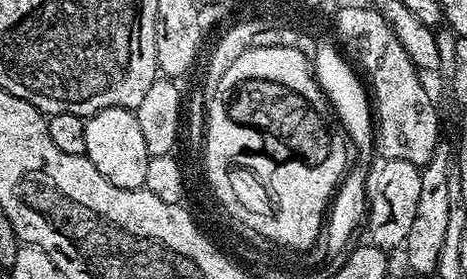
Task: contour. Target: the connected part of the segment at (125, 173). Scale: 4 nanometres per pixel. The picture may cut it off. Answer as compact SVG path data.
M105 108L92 114L85 121L85 148L85 157L91 161L93 168L97 168L97 172L101 172L101 176L105 176L105 180L109 180L109 184L117 184L117 188L126 190L144 189L149 155L134 110Z

